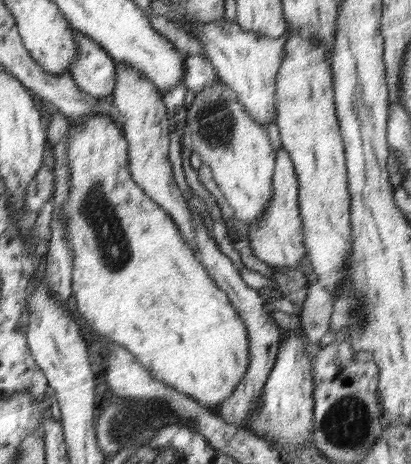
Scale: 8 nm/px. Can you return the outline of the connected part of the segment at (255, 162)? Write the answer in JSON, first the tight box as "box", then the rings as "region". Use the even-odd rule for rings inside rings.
{"box":[186,80,276,224],"region":[[[220,80],[196,93],[186,116],[191,129],[192,151],[198,153],[202,163],[211,168],[217,187],[235,211],[235,218],[249,224],[262,217],[274,195],[276,168],[273,147],[263,125],[257,123],[239,102],[237,92]]]}

